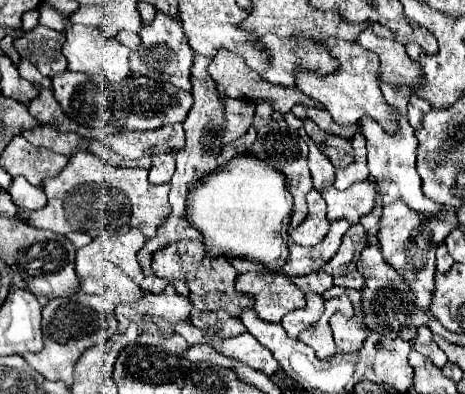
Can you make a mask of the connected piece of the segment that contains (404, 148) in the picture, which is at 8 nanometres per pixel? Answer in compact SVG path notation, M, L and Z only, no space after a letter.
M381 82L381 92L385 94L385 100L389 102L391 108L397 110L399 122L397 122L397 132L395 134L387 134L373 118L363 116L359 126L361 126L361 134L367 140L367 160L369 160L369 172L371 178L381 182L381 192L383 192L383 204L395 202L395 200L405 200L413 210L425 212L425 214L433 214L437 212L437 208L441 208L441 204L431 202L429 198L423 196L421 192L421 178L415 170L415 152L417 152L417 138L415 138L415 130L409 126L407 122L407 104L409 104L409 88L401 86L401 88L391 88L391 84Z

